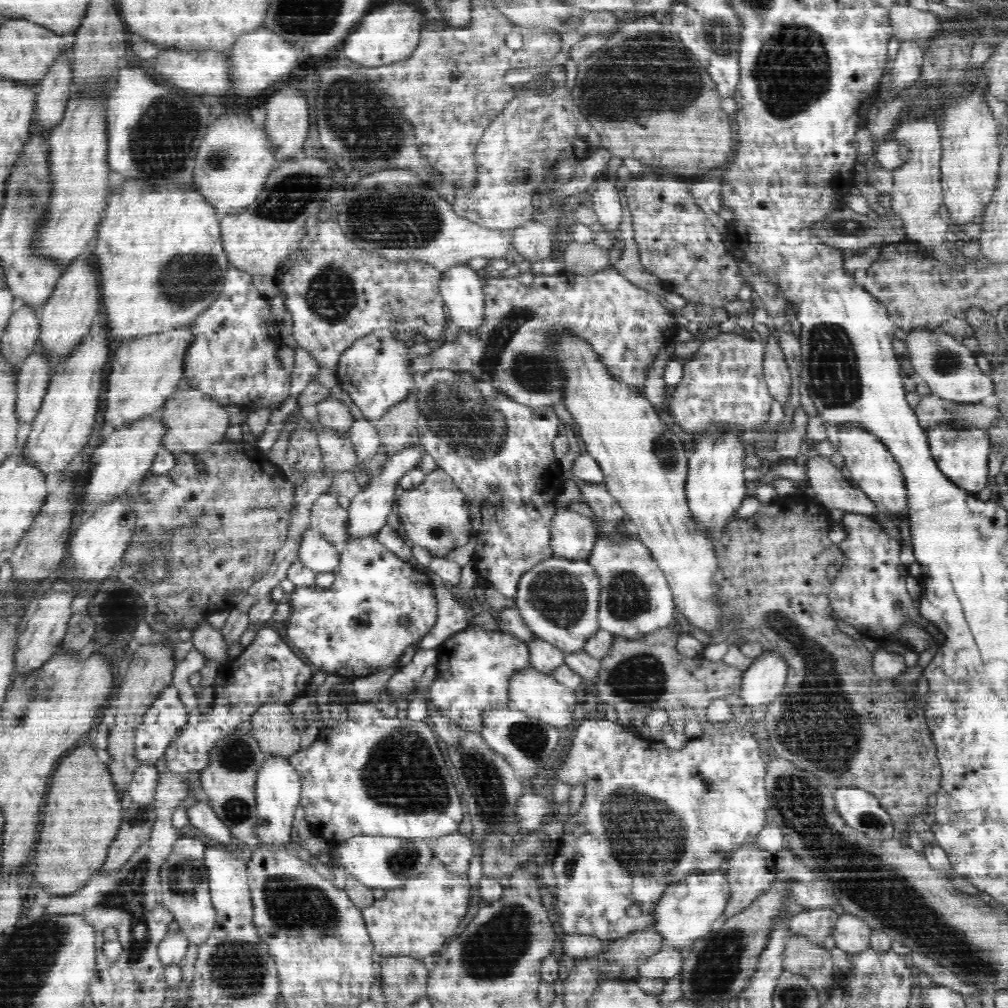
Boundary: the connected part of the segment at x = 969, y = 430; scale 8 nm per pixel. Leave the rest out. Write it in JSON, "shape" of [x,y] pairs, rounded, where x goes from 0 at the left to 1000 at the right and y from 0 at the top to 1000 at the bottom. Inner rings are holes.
{"shape":[[[938,417],[937,421],[927,421],[919,430],[927,457],[929,457],[931,464],[934,465],[935,469],[937,469],[944,479],[965,491],[972,488],[972,486],[976,486],[976,484],[982,480],[982,476],[980,476],[980,452],[982,452],[983,442],[982,432],[978,426],[961,423],[959,418],[957,422],[954,422],[953,419]]]}

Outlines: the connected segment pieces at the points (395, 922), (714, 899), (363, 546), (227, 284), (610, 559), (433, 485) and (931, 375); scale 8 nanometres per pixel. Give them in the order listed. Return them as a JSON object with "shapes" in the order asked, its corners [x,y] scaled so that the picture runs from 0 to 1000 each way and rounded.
{"shapes":[[[[431,851],[421,866],[406,871],[398,880],[383,882],[382,890],[373,892],[369,899],[364,899],[359,904],[359,910],[371,940],[379,949],[399,947],[419,952],[429,944],[438,944],[440,941],[440,937],[450,928],[465,897],[466,873],[463,868],[454,868],[446,864],[444,859]]],[[[714,863],[702,865],[700,869],[692,869],[692,865],[688,865],[677,875],[664,877],[649,903],[648,917],[659,930],[658,938],[677,941],[683,937],[687,938],[690,932],[702,928],[706,917],[717,910],[722,889],[724,878],[719,866],[716,867]]],[[[373,533],[344,538],[338,543],[337,550],[335,569],[332,569],[328,583],[300,581],[294,582],[288,589],[286,597],[290,607],[284,625],[290,640],[313,663],[351,675],[385,663],[390,658],[397,658],[399,653],[404,652],[433,619],[433,591],[426,571],[384,546]]],[[[229,264],[221,274],[217,293],[191,319],[192,334],[185,347],[182,382],[204,389],[204,392],[216,397],[216,400],[246,401],[246,408],[258,405],[271,407],[272,403],[277,403],[288,395],[288,369],[280,365],[276,355],[279,340],[276,321],[268,310],[266,299],[250,281],[248,271]]],[[[593,531],[592,534],[583,559],[596,575],[594,623],[611,632],[632,634],[654,623],[667,621],[671,607],[668,590],[644,545],[632,534],[617,539],[607,539],[599,531]]],[[[438,464],[423,471],[421,478],[406,485],[393,484],[392,502],[399,520],[399,532],[408,541],[425,545],[429,553],[442,553],[451,544],[464,540],[468,515],[458,487]]],[[[907,329],[901,333],[901,349],[908,372],[913,373],[923,384],[925,391],[949,400],[972,400],[978,393],[986,391],[986,378],[976,371],[968,360],[969,350],[963,349],[954,339],[940,331],[931,329]]]]}

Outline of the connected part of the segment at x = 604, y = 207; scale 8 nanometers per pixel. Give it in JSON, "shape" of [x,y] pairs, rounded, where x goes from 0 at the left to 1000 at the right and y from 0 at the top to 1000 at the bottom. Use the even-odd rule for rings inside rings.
{"shape":[[[593,177],[591,179],[591,188],[588,191],[587,205],[593,219],[599,223],[599,228],[603,231],[609,232],[615,236],[614,222],[617,218],[617,202],[615,201],[615,194],[609,181]]]}

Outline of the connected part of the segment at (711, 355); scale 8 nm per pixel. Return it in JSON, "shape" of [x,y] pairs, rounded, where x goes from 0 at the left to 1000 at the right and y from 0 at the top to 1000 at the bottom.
{"shape":[[[726,329],[714,330],[704,337],[699,337],[685,357],[680,358],[677,379],[670,383],[667,397],[663,399],[661,409],[669,415],[677,428],[684,431],[695,432],[703,425],[732,426],[742,429],[756,425],[763,415],[766,392],[757,370],[757,353],[759,341],[757,338],[740,336]]]}

